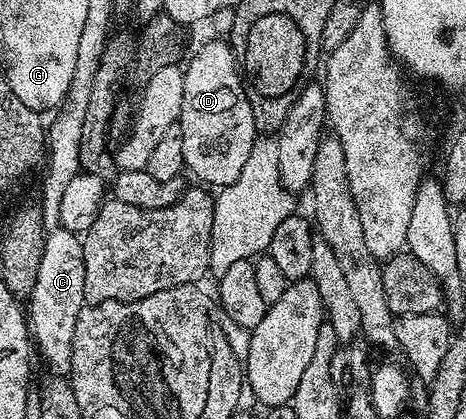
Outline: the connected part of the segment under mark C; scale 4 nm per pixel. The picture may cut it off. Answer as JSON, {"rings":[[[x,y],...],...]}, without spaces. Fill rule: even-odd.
{"rings":[[[62,227],[46,230],[41,251],[41,267],[37,267],[37,283],[25,309],[29,337],[56,377],[71,376],[73,363],[73,331],[77,331],[77,315],[85,304],[85,255],[80,234]]]}

